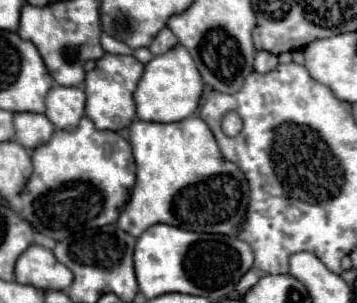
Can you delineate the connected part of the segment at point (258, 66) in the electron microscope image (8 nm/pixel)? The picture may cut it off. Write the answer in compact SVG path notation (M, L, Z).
M259 51L257 57L255 57L255 71L257 71L257 73L269 73L269 71L273 71L277 65L279 65L277 55L271 55L271 53L267 53L267 51Z

